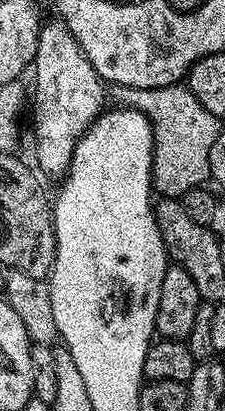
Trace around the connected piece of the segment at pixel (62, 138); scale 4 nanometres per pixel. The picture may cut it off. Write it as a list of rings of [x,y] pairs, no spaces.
[[[61,21],[43,22],[39,29],[39,45],[32,64],[32,111],[34,107],[34,159],[43,175],[65,176],[72,153],[80,137],[98,120],[107,106],[108,87],[92,69],[92,61],[80,49],[76,37]]]

